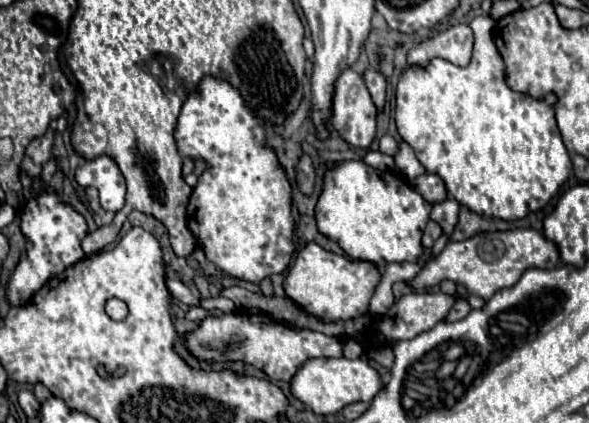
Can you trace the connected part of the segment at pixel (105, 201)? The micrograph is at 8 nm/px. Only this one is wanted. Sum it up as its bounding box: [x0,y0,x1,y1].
[75,155,125,213]

